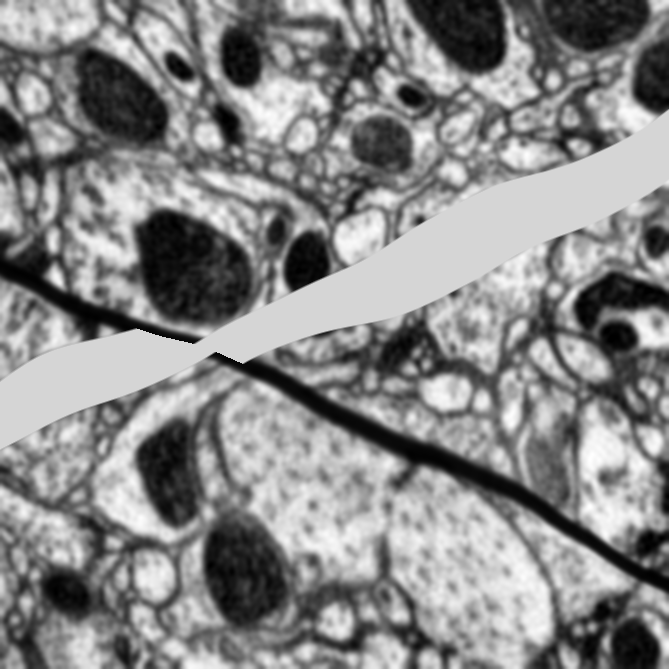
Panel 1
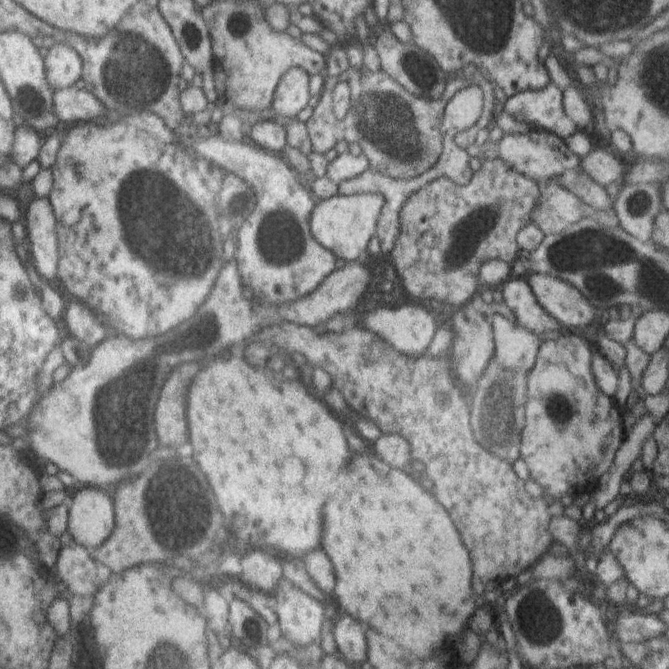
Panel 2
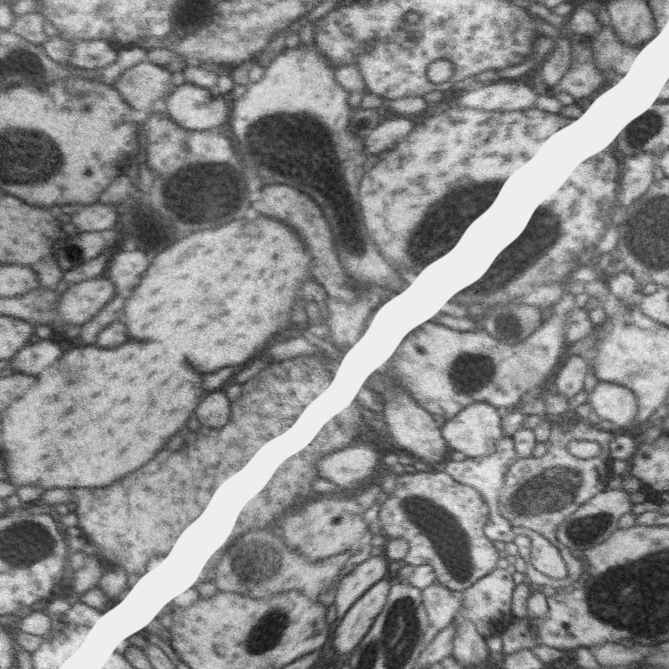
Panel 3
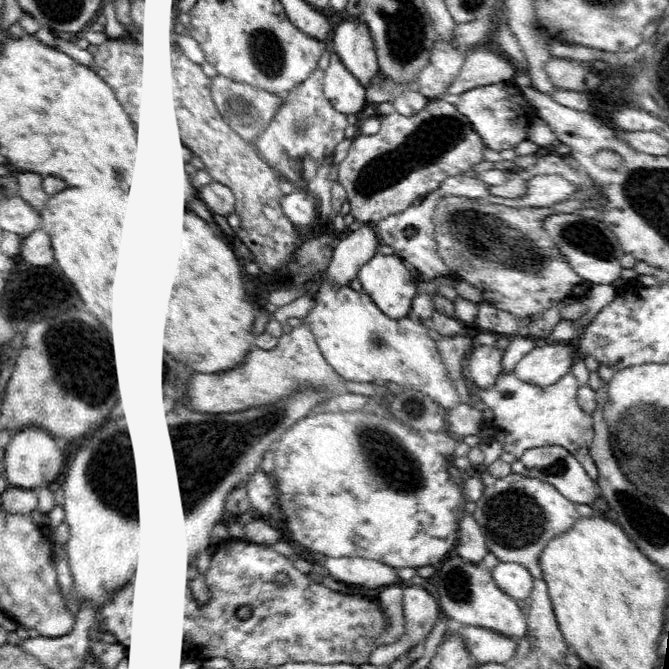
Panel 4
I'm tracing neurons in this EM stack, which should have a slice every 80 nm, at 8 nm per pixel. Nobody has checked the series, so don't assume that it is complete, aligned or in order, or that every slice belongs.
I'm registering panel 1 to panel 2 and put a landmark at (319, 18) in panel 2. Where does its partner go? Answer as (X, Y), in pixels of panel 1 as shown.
(317, 66)

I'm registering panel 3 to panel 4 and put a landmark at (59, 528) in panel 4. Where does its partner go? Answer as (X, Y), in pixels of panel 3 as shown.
(247, 73)

